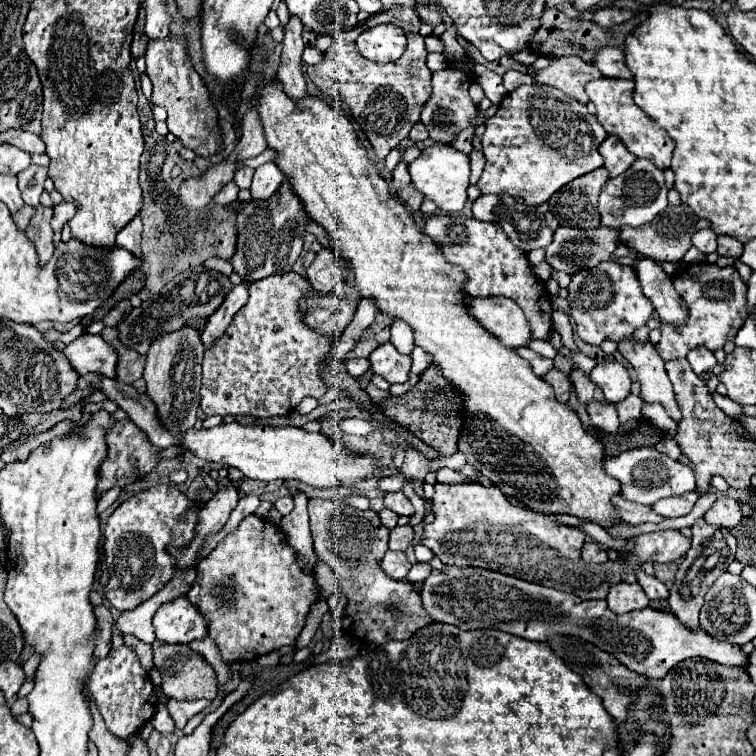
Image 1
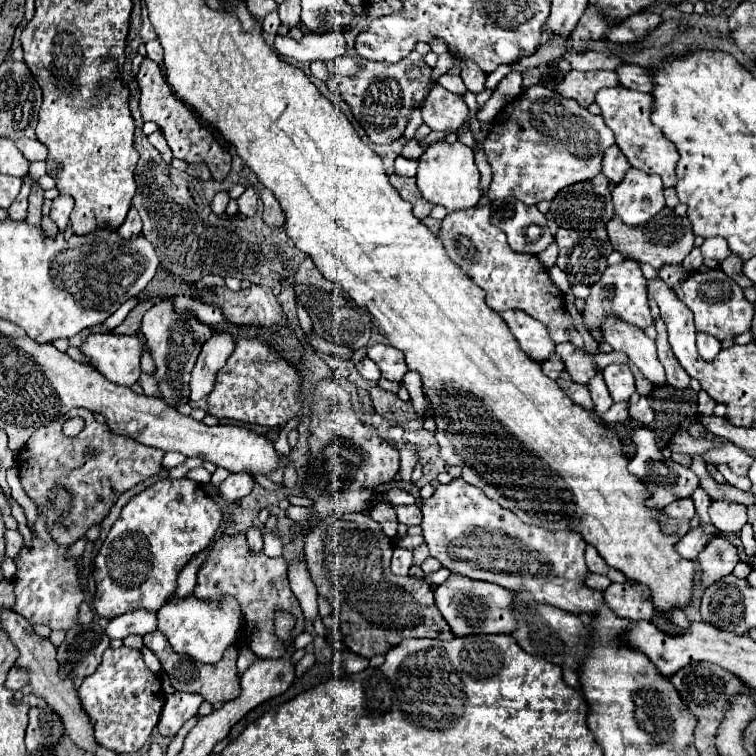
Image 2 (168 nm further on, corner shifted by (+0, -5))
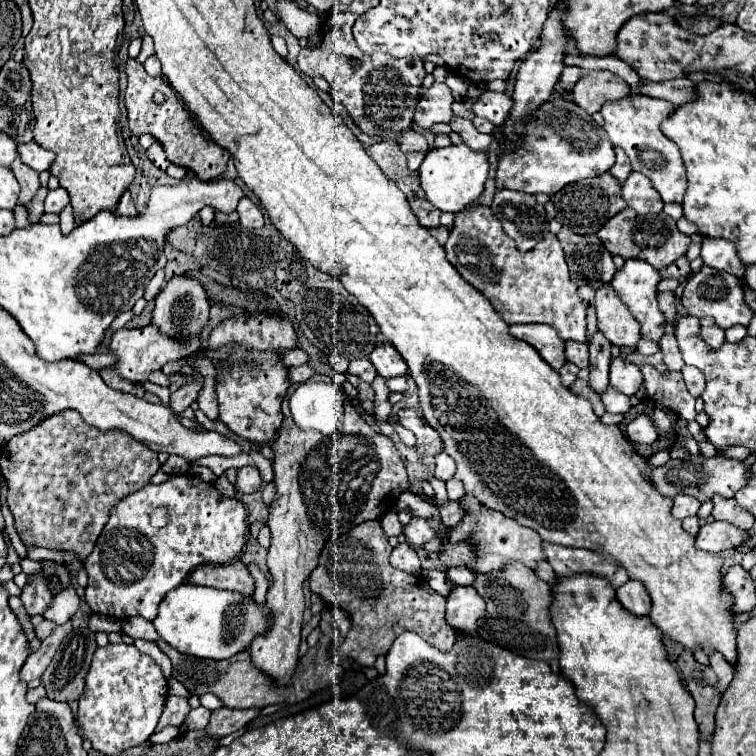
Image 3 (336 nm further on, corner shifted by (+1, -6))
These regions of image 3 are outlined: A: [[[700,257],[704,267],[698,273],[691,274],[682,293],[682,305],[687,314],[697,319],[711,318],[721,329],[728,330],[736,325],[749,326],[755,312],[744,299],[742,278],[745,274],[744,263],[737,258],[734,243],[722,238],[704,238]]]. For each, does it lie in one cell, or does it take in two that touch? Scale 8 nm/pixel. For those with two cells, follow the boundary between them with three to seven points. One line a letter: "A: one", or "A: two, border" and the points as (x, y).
A: two, border (704, 265), (730, 272), (741, 279)

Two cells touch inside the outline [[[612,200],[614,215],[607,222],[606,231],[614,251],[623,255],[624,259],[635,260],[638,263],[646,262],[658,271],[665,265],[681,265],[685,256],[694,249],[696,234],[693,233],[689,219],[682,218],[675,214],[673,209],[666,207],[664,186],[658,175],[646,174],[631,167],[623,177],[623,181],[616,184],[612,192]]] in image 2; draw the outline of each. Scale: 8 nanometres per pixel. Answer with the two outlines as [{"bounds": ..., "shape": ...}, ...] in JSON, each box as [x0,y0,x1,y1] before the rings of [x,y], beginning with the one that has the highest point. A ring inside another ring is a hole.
[{"bounds":[612,168,666,226],"shape":[[[630,168],[612,192],[614,215],[626,226],[640,226],[666,208],[661,177]]]},{"bounds":[606,207,696,271],"shape":[[[667,207],[640,226],[626,226],[620,218],[613,215],[607,222],[606,231],[614,251],[623,255],[624,259],[635,260],[638,263],[646,262],[656,271],[665,265],[681,265],[685,256],[694,249],[696,235],[688,218],[682,218]]]}]

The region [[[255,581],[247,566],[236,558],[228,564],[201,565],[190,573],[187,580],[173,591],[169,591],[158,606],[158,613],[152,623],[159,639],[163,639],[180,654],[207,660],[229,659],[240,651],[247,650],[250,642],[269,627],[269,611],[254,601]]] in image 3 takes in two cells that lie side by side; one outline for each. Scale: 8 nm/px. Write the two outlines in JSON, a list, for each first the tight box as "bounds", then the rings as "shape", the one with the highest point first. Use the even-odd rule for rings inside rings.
[{"bounds":[186,558,255,598],"shape":[[[238,558],[228,564],[201,565],[190,573],[186,581],[192,585],[236,592],[244,598],[253,598],[255,592],[254,578],[247,566]]]},{"bounds":[152,582,269,660],"shape":[[[183,582],[173,591],[169,591],[164,600],[158,606],[158,613],[152,623],[159,639],[163,639],[170,647],[176,649],[180,654],[198,657],[207,660],[229,659],[240,651],[247,650],[250,642],[258,634],[263,634],[269,627],[269,611],[265,606],[258,606],[254,598],[244,598],[243,595],[227,590],[218,590],[215,587],[192,585]]]}]

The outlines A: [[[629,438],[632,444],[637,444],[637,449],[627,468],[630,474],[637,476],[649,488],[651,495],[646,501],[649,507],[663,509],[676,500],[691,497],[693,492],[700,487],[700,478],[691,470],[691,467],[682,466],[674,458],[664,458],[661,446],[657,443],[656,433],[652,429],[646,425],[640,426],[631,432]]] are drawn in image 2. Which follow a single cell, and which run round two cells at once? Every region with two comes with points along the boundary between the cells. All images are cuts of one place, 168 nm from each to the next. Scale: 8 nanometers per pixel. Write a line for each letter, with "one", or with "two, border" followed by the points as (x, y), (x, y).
A: one

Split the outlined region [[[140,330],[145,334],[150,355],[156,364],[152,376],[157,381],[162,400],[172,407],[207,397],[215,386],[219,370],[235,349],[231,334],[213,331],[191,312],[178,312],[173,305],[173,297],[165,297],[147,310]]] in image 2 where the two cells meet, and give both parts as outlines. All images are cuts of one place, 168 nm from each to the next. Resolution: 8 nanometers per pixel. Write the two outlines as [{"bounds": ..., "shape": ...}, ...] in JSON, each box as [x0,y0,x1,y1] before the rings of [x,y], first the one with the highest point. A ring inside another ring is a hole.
[{"bounds":[140,297,213,407],"shape":[[[165,297],[143,315],[140,330],[145,334],[150,355],[156,364],[152,376],[157,381],[162,400],[172,407],[189,403],[191,371],[204,343],[213,336],[213,328],[197,320],[191,312],[178,312],[173,305],[173,297]]]},{"bounds":[189,331,234,402],"shape":[[[214,331],[213,336],[204,343],[191,371],[189,382],[191,401],[197,402],[211,393],[219,370],[225,366],[234,349],[233,337],[227,332]]]}]

